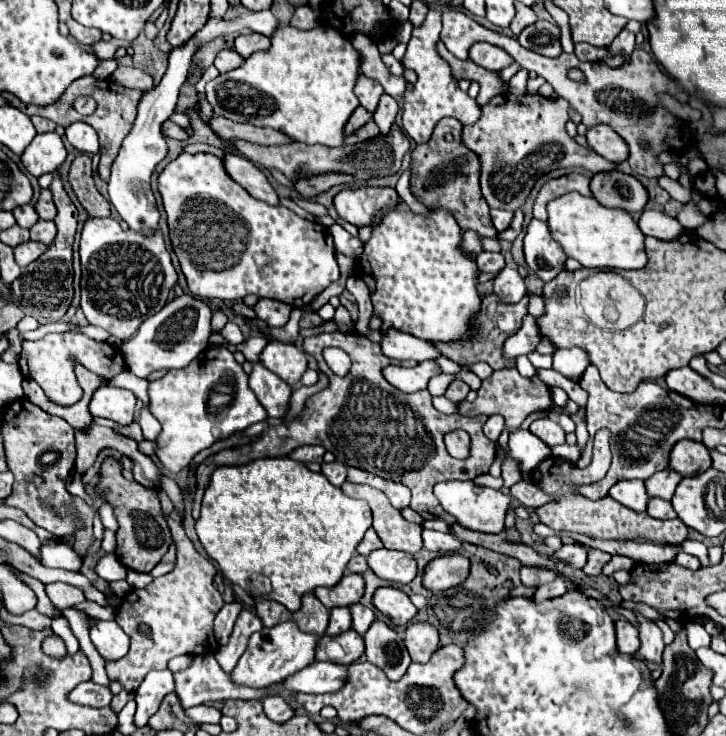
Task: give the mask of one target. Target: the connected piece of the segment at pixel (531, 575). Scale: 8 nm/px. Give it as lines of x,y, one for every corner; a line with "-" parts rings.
522,567
520,569
520,579
524,585
542,585
542,583
548,583
556,577
554,571
550,569
544,569
544,567

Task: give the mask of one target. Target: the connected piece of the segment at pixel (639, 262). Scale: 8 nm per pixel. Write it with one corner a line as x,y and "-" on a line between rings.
580,193
556,197
548,203
548,225
552,237
562,245
568,257
580,261
582,267
642,269
648,263
644,251
644,233
632,215
624,209
604,207
594,197
582,197

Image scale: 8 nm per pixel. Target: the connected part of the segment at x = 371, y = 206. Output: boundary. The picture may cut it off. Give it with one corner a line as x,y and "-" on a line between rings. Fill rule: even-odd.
356,187
344,189
334,197
334,207
342,219
362,227
372,225
378,211
396,207
400,203
398,193
392,187

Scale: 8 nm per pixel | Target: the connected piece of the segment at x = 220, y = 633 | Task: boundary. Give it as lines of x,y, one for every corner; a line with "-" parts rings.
228,603
220,609
220,613
216,615
216,621
214,621
214,635
218,639
220,645
226,645
228,639
230,639
230,633
232,633
232,627
234,627
234,621
240,613
240,603

